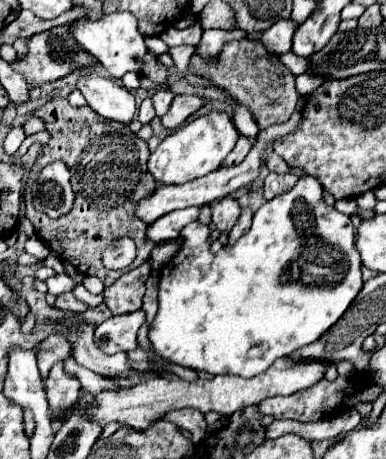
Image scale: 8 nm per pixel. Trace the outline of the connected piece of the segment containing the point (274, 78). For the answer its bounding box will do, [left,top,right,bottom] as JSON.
[187,41,299,129]

